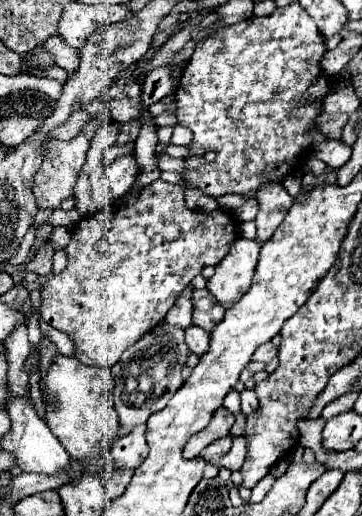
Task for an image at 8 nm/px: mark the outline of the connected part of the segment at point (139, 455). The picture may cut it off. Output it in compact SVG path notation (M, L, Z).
M138 424L130 428L128 434L120 436L112 448L110 458L114 460L114 468L136 468L146 458L146 424Z

